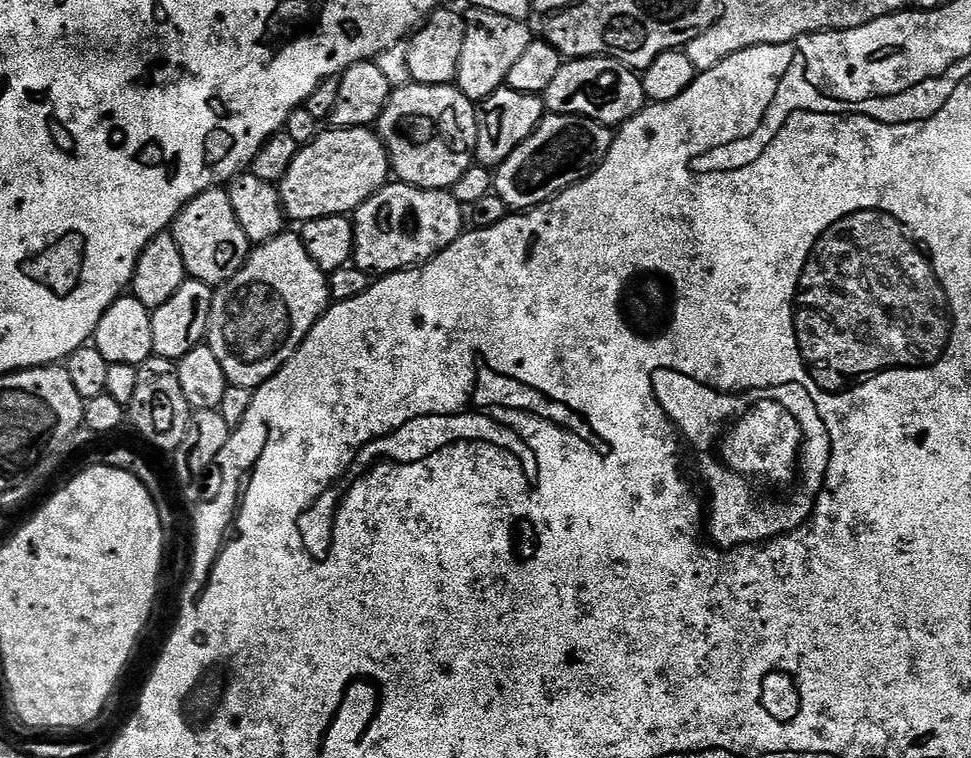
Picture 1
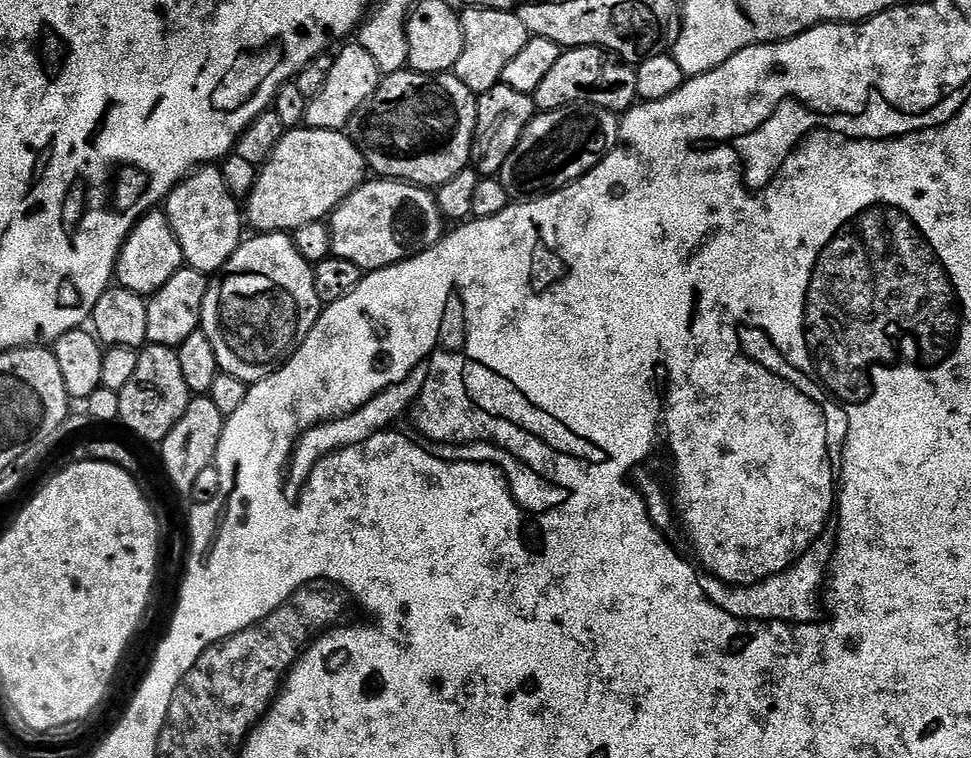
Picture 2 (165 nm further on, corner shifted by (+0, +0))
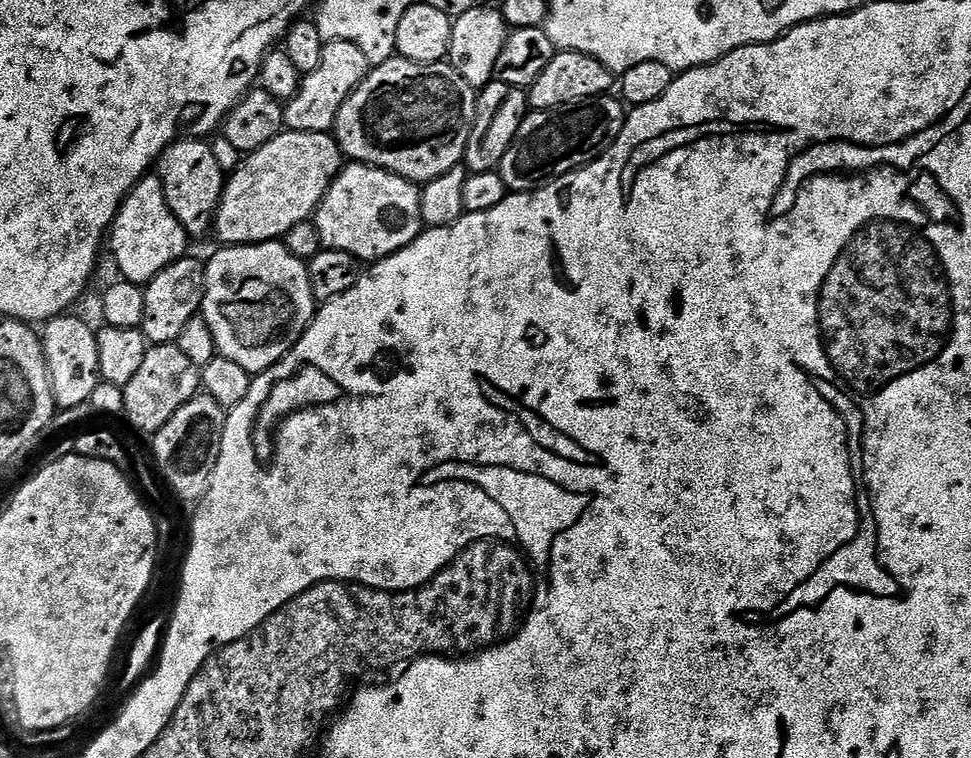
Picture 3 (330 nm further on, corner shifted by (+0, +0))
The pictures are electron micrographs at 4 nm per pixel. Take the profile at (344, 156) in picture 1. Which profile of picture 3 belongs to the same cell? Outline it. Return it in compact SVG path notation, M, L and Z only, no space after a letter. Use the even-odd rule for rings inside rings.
M281 132L258 151L247 153L241 159L239 168L227 177L214 213L214 236L216 232L221 240L219 243L224 246L279 241L290 229L298 226L298 222L309 219L315 213L341 167L342 153L335 135L326 132Z

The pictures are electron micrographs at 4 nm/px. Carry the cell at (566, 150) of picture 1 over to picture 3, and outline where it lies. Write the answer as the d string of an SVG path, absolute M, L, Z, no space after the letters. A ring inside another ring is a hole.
M605 94L597 96L596 99L587 102L581 102L575 106L565 107L563 110L532 110L524 117L522 126L518 126L518 134L514 134L514 142L510 142L510 150L506 150L506 154L502 158L500 167L498 169L502 182L508 187L509 193L515 194L518 192L535 192L537 188L545 185L550 180L557 180L560 176L565 176L571 172L576 172L583 168L585 164L589 164L591 160L597 160L602 153L609 148L609 146L616 141L618 134L624 125L624 118L626 115L626 108L623 103L615 95Z

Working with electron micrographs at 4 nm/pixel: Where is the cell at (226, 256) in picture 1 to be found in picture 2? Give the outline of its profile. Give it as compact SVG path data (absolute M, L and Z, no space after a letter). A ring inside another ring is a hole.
M216 166L193 171L173 188L166 201L166 211L170 226L182 246L187 267L205 274L216 274L224 269L229 258L240 248L245 235L246 220L241 205L239 208L236 204L239 204L238 198L230 194L226 178L222 178L220 168Z

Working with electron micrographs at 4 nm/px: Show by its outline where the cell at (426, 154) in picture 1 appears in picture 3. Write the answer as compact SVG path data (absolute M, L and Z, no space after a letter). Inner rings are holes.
M393 58L375 65L368 77L352 91L350 98L346 98L346 102L338 110L334 135L341 153L349 161L385 168L395 176L423 186L463 161L473 111L473 89L452 69L451 64L423 64Z

